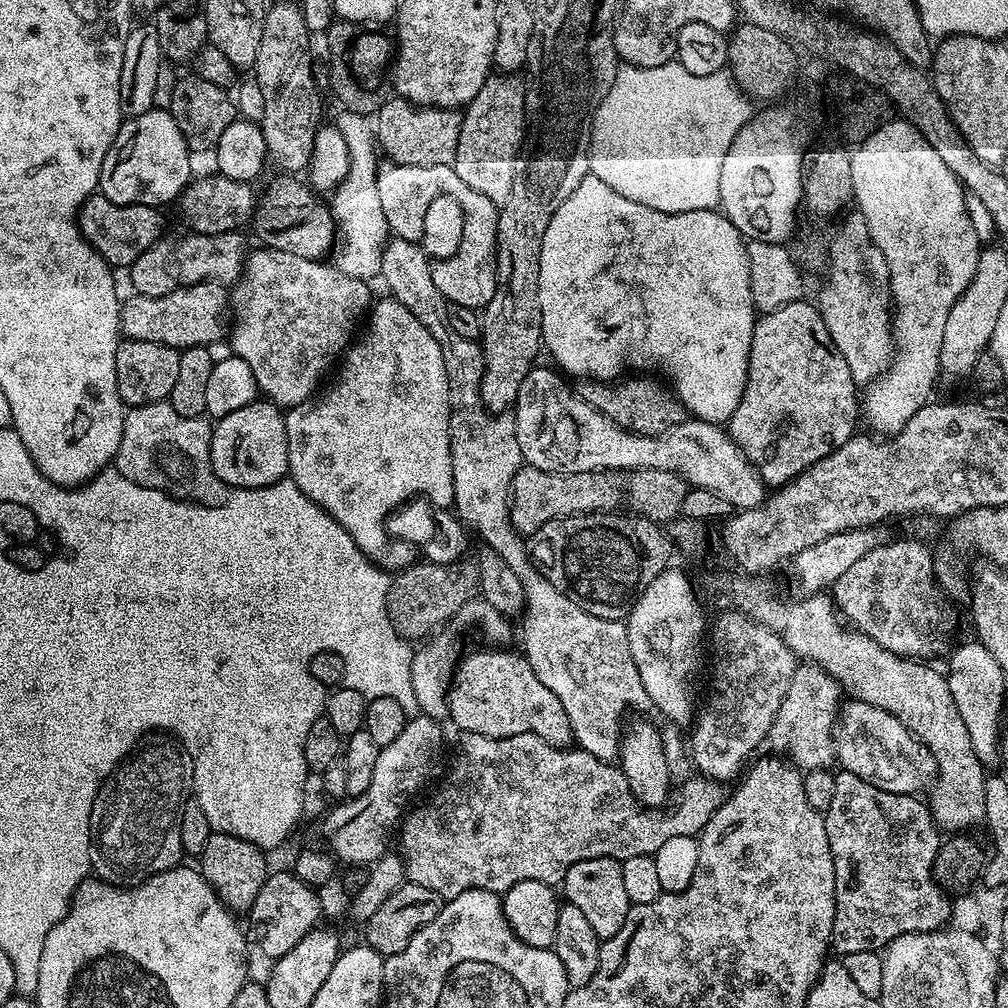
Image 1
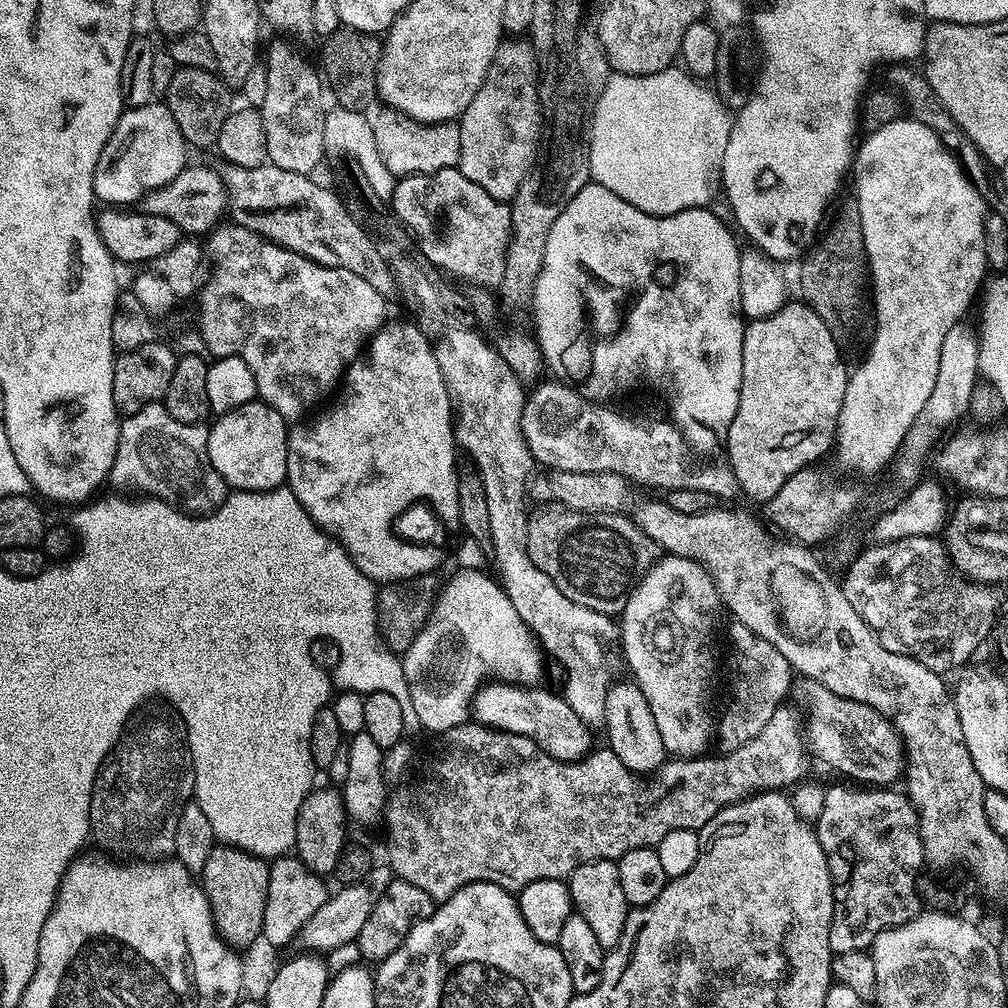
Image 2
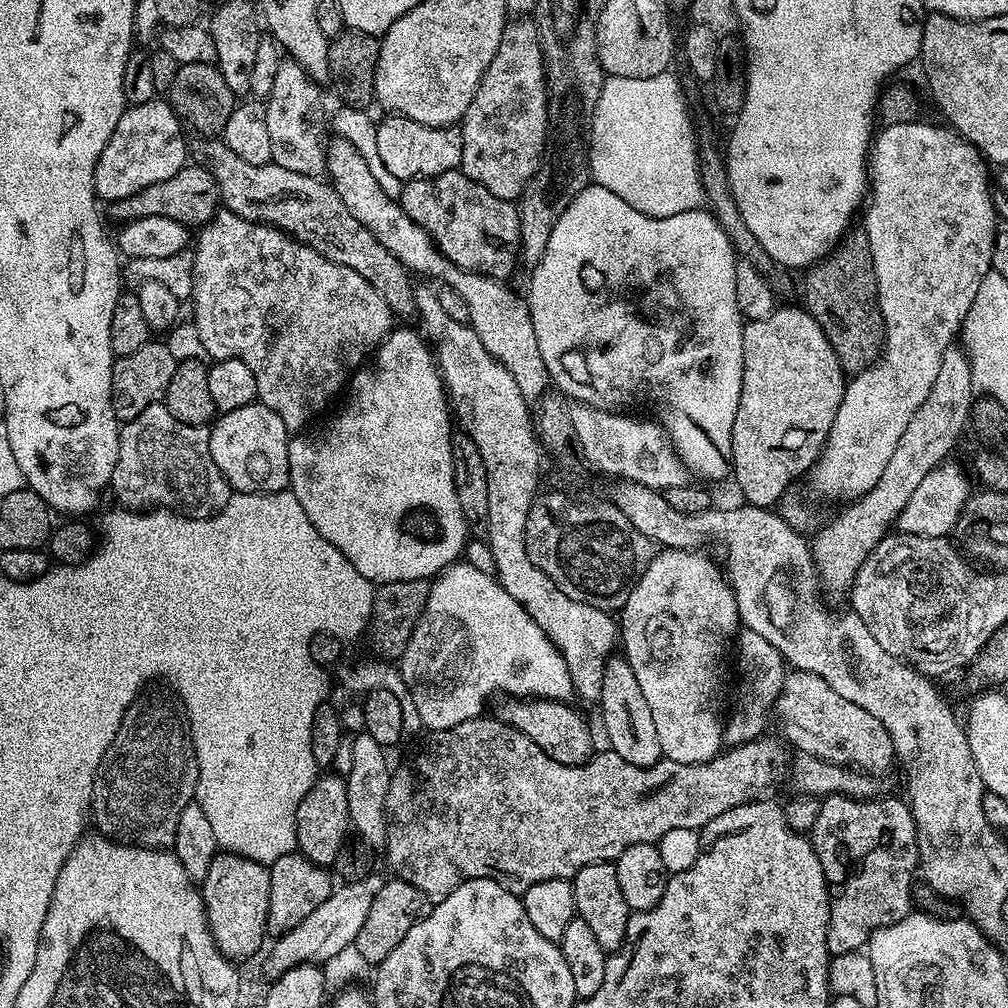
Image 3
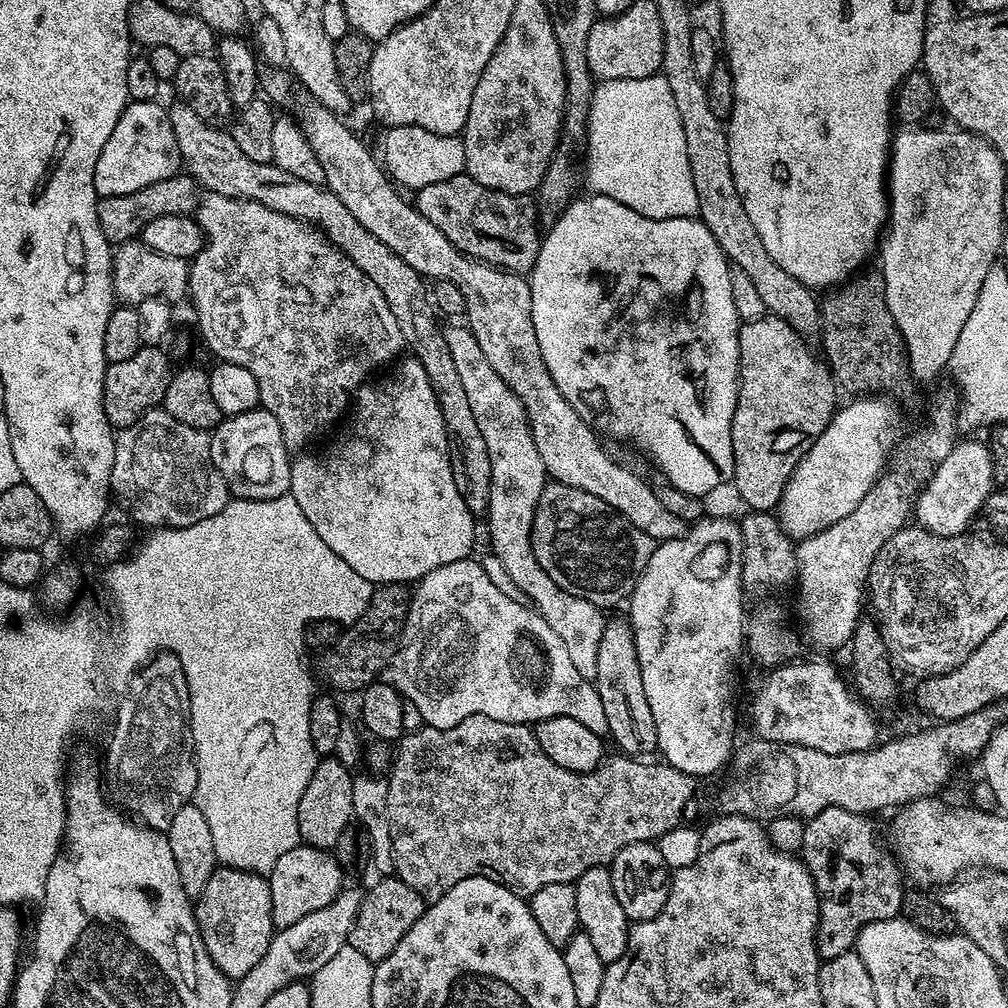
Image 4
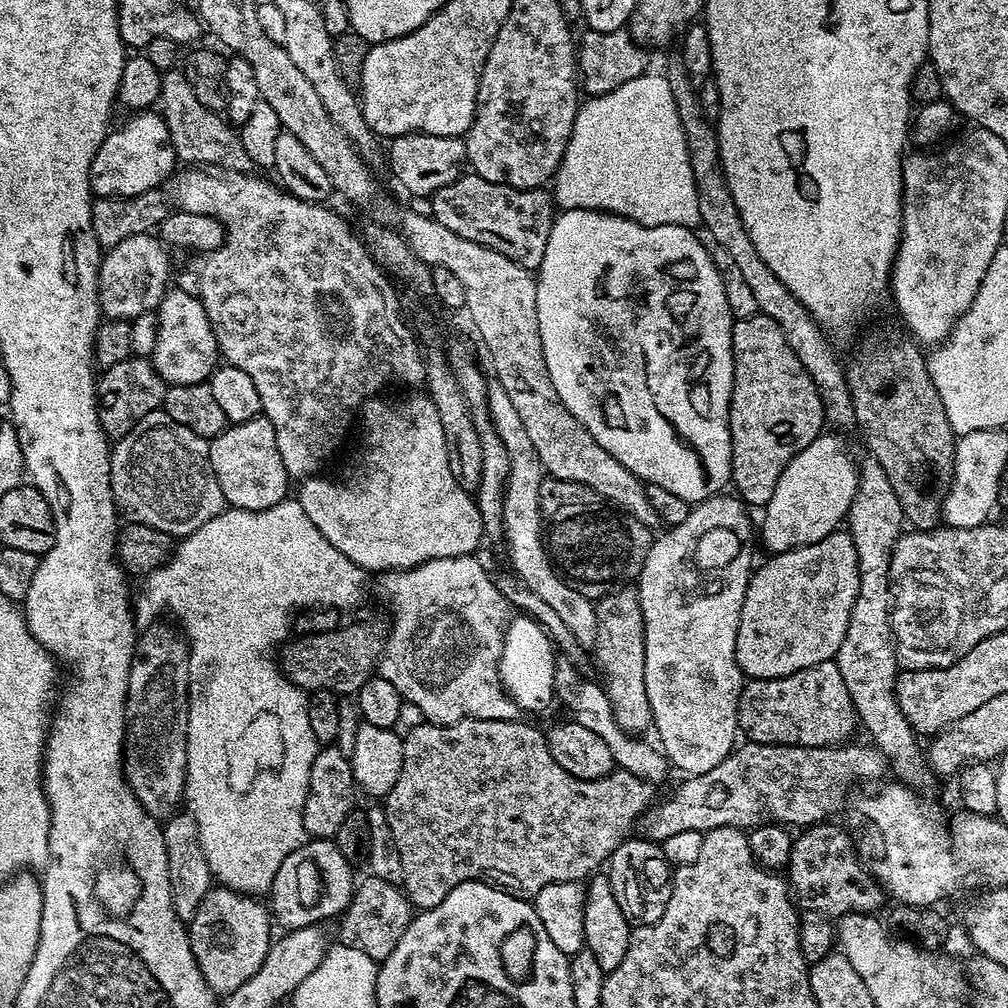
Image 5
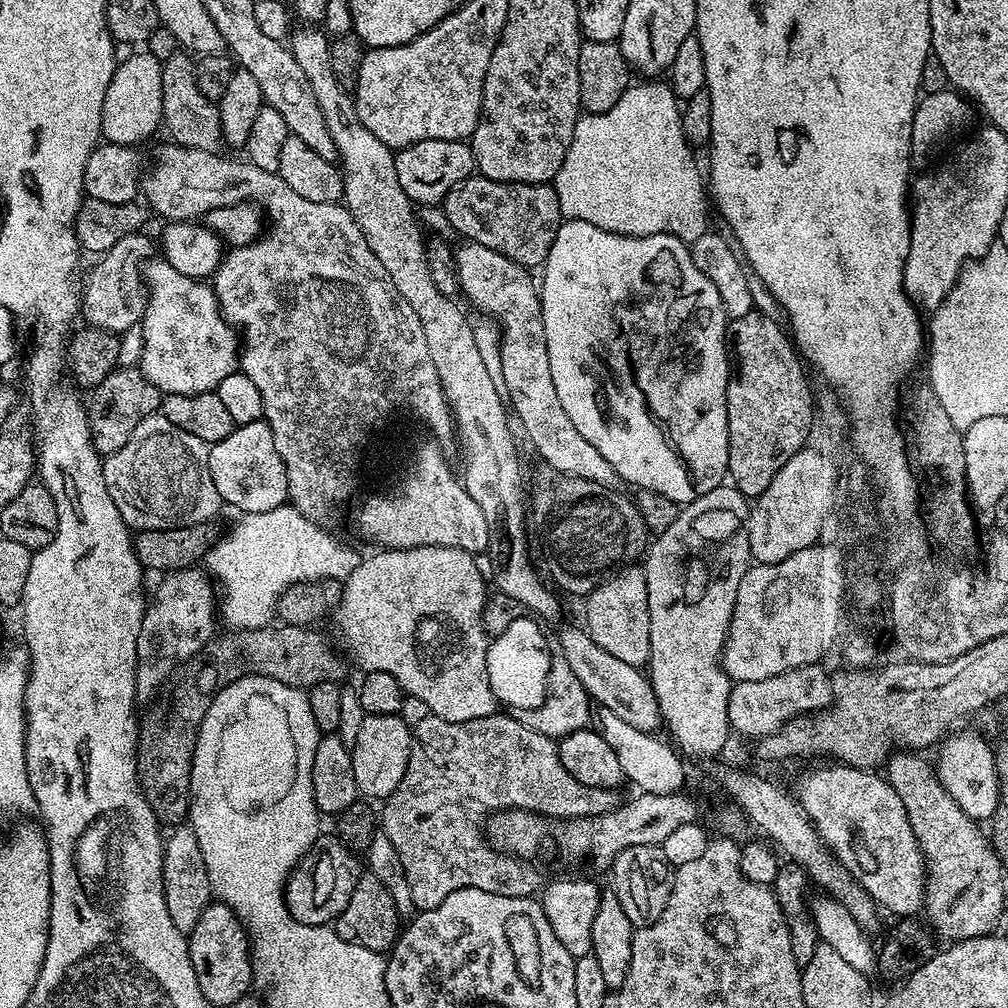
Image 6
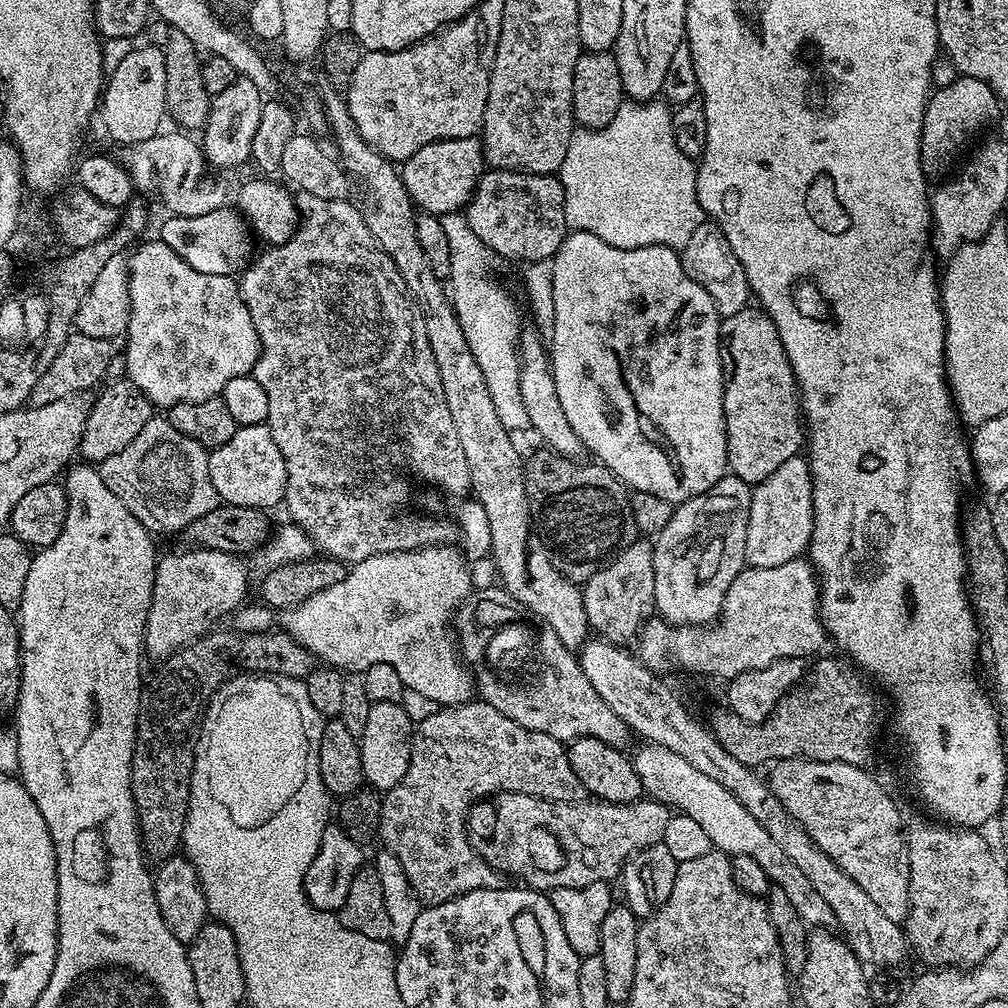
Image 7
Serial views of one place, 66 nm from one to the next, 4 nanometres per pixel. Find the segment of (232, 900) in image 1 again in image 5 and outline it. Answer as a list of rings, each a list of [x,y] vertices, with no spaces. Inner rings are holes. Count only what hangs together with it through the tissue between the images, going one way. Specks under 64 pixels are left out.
[[[214,886],[202,898],[194,918],[187,925],[188,937],[194,958],[202,970],[202,976],[215,991],[221,996],[226,997],[232,991],[237,990],[238,986],[258,973],[259,968],[266,958],[266,954],[272,949],[274,939],[274,920],[270,915],[270,908],[267,903],[259,904],[255,895],[246,892],[236,892],[232,888]]]

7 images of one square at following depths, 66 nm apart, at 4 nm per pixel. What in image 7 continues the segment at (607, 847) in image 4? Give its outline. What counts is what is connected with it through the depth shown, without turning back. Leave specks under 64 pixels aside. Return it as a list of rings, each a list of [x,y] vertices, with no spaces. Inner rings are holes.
[[[473,698],[468,701],[467,704],[458,704],[455,706],[444,706],[441,707],[439,710],[432,710],[436,712],[429,711],[427,715],[425,715],[424,719],[419,721],[415,725],[414,728],[414,739],[411,743],[412,748],[412,756],[409,758],[409,768],[406,770],[405,776],[402,778],[400,782],[396,786],[394,786],[392,789],[385,791],[382,796],[382,803],[380,806],[380,830],[378,833],[379,839],[384,839],[383,847],[387,849],[387,851],[390,851],[394,854],[394,858],[398,858],[398,862],[402,862],[402,870],[406,874],[406,878],[410,882],[410,886],[414,890],[414,894],[416,895],[416,899],[420,901],[421,905],[424,906],[431,906],[434,904],[441,904],[442,902],[450,902],[454,898],[458,898],[462,894],[466,894],[467,892],[473,892],[474,890],[478,890],[479,888],[499,888],[502,884],[502,876],[501,873],[498,873],[494,871],[492,867],[487,862],[487,859],[483,855],[478,856],[473,850],[473,845],[470,843],[468,845],[468,840],[466,837],[464,837],[464,815],[468,812],[468,807],[471,806],[472,803],[475,802],[475,800],[480,800],[485,796],[485,798],[491,798],[496,795],[497,792],[517,792],[518,794],[530,794],[531,796],[540,796],[543,800],[566,800],[571,801],[573,799],[572,796],[575,794],[575,792],[578,792],[578,781],[576,779],[576,775],[574,774],[574,770],[570,766],[570,762],[568,761],[568,753],[566,751],[565,745],[561,743],[561,741],[558,741],[554,739],[550,734],[542,734],[541,732],[531,732],[530,730],[526,730],[522,726],[518,726],[518,722],[514,722],[510,718],[506,718],[502,715],[502,713],[496,711],[496,708],[493,704],[488,703],[487,700],[483,698]]]

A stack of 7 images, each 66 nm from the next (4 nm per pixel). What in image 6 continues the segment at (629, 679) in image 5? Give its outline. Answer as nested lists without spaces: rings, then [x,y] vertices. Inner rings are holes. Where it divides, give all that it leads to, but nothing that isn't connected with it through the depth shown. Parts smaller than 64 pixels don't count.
[[[640,566],[623,568],[612,574],[617,576],[609,575],[605,584],[598,585],[585,598],[583,623],[590,638],[607,654],[614,655],[619,661],[644,666],[647,665],[650,654],[650,610],[646,594],[646,574]]]

